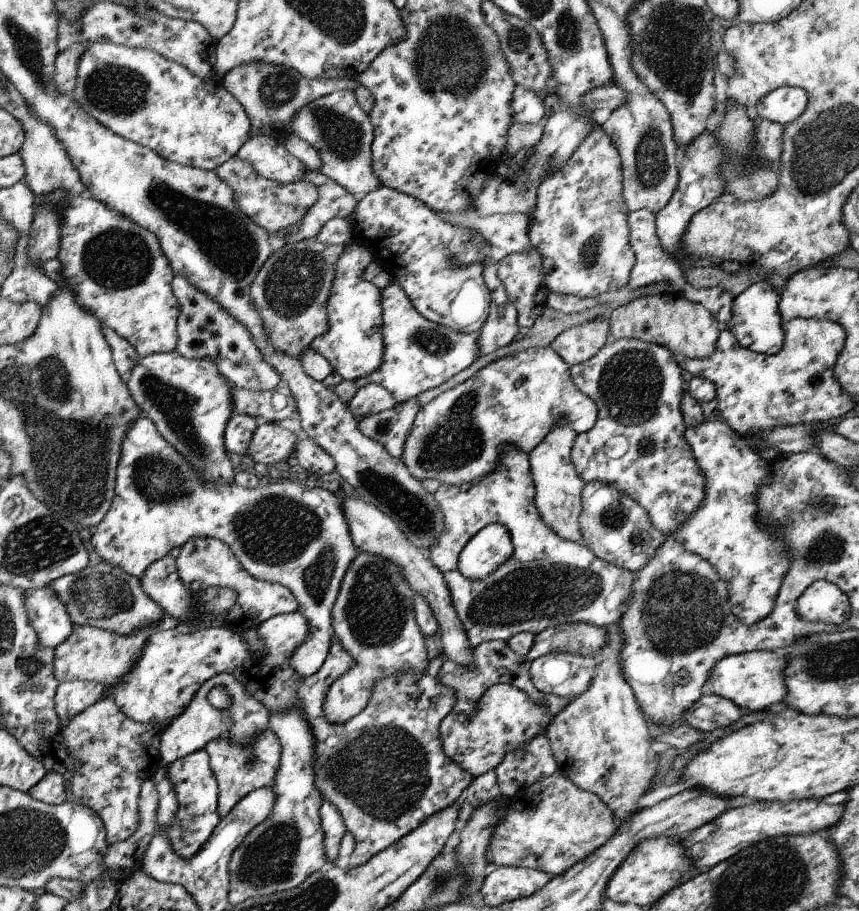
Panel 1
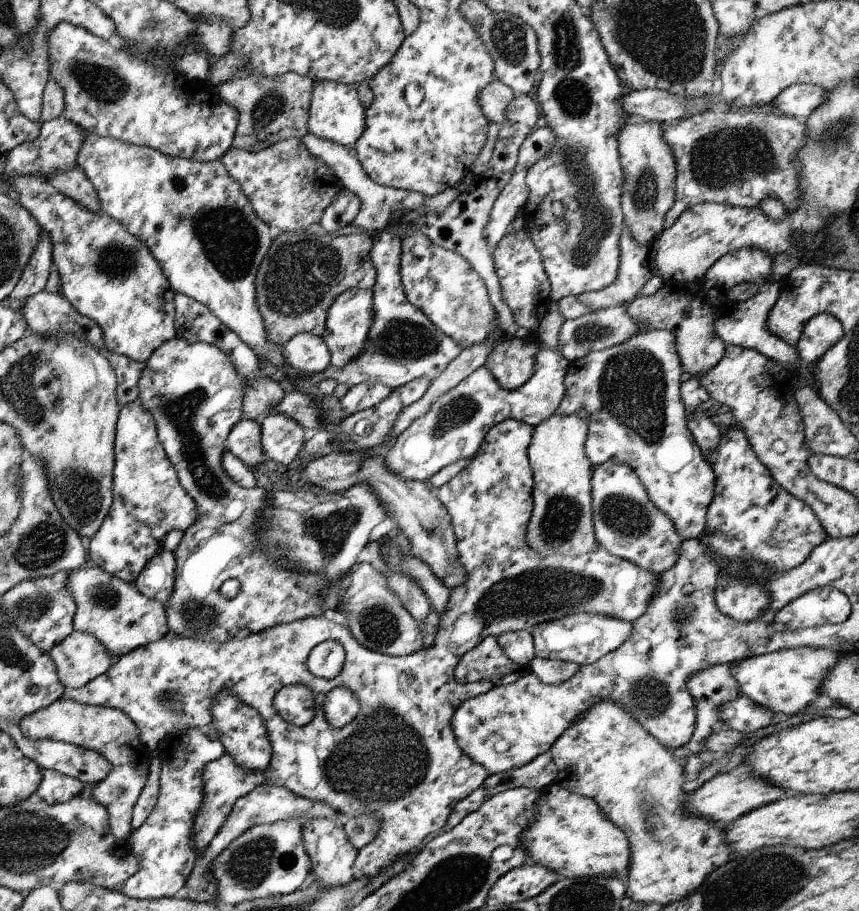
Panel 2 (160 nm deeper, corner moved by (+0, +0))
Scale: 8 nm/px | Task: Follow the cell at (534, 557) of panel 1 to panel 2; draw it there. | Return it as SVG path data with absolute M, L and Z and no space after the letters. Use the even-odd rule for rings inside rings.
M513 419L501 421L487 432L467 466L435 489L436 497L450 515L466 581L455 587L449 596L430 647L402 657L372 651L360 645L347 626L333 623L323 616L305 617L262 630L256 635L222 643L168 634L117 658L103 674L85 685L66 686L61 698L122 710L137 727L142 744L156 753L161 740L173 731L197 726L205 730L212 722L212 699L223 691L230 691L241 704L258 711L266 725L272 757L264 774L265 785L283 787L313 802L325 802L337 812L339 820L357 818L359 814L377 818L379 828L373 834L375 838L357 850L353 865L356 875L377 876L383 868L406 859L427 839L439 834L458 803L478 789L489 775L481 763L463 754L450 725L452 714L465 699L485 694L493 687L488 680L460 683L454 679L452 672L462 654L473 649L487 635L496 637L507 631L529 631L539 623L579 611L613 615L633 623L646 612L660 585L658 573L601 548L577 556L543 557L529 546L526 524L533 512L534 481L526 450L533 432L534 427L525 423ZM321 644L331 644L333 650L345 658L339 674L329 680L312 675L307 668L310 650ZM292 684L309 687L314 694L315 714L309 725L292 725L274 709L273 698L277 692ZM336 687L350 690L358 702L353 720L340 727L332 727L322 709L327 694Z

